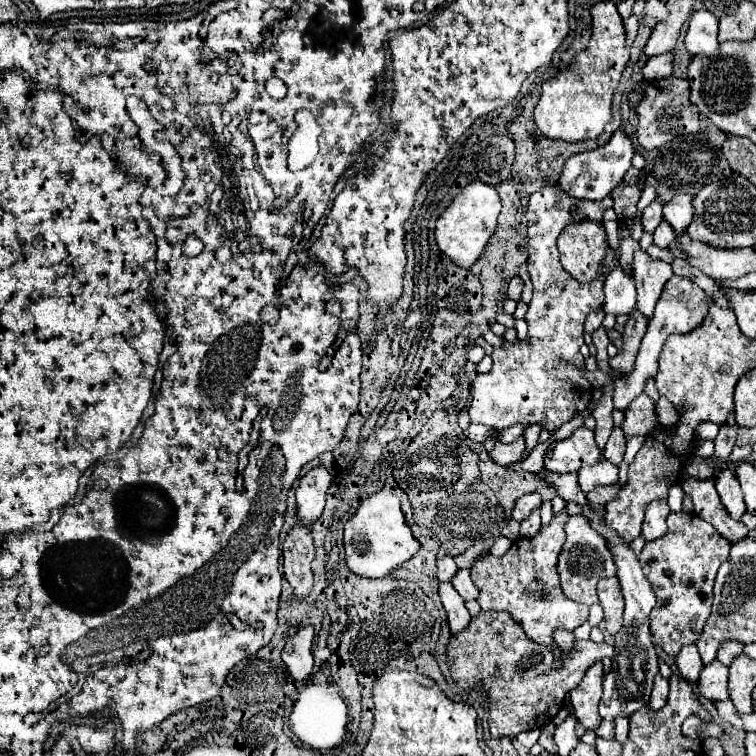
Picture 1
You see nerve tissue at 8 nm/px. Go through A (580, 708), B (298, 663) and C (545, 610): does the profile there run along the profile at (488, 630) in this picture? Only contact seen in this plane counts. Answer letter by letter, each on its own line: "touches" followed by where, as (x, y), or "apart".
A: touches (583, 674)
B: apart
C: touches (530, 638)

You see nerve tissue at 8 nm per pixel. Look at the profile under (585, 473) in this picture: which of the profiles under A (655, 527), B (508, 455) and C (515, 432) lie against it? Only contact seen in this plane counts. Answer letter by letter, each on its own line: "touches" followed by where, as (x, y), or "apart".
A: apart
B: apart
C: apart

